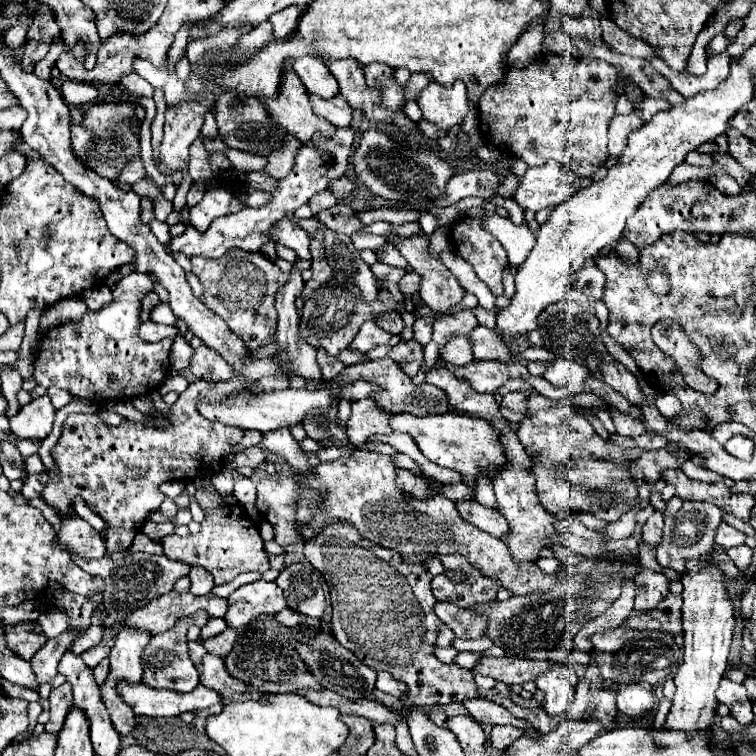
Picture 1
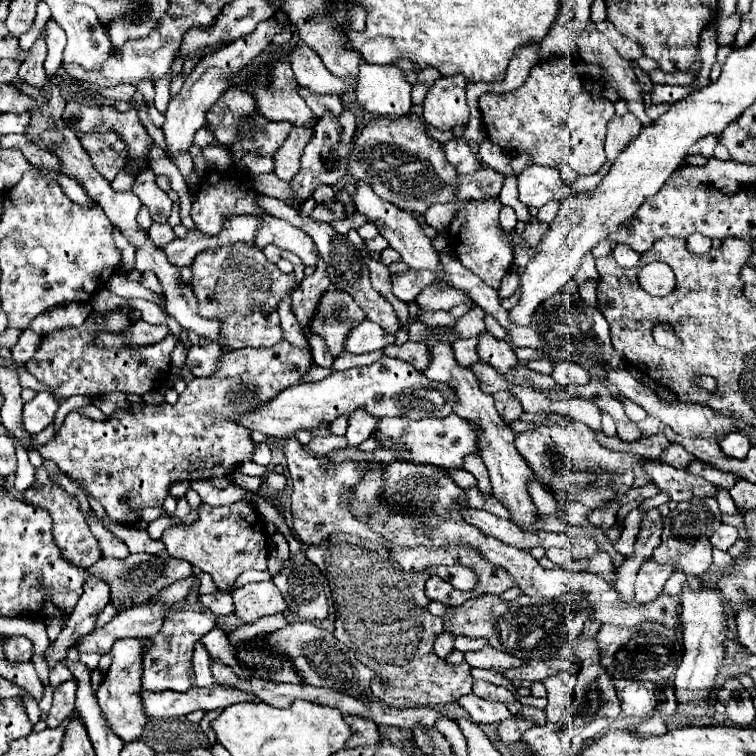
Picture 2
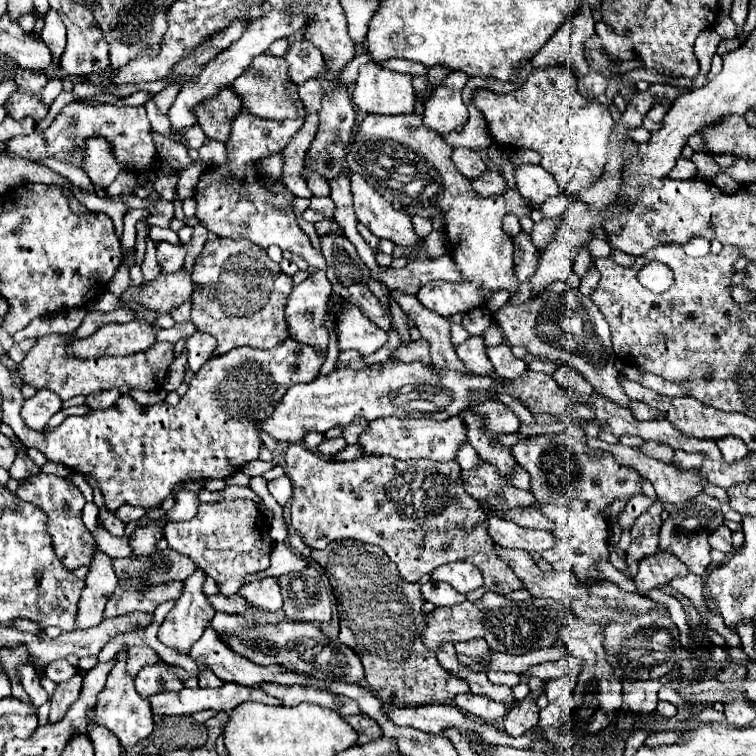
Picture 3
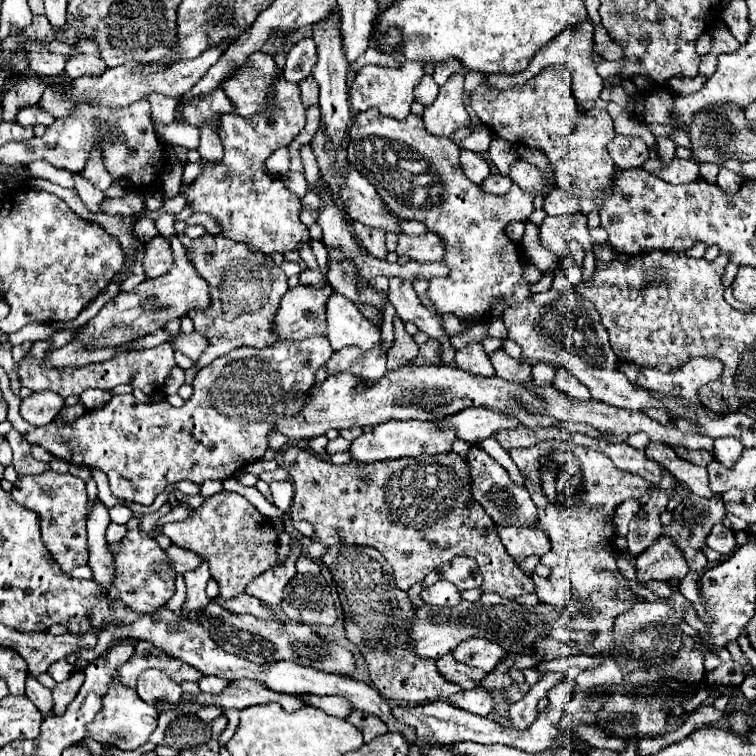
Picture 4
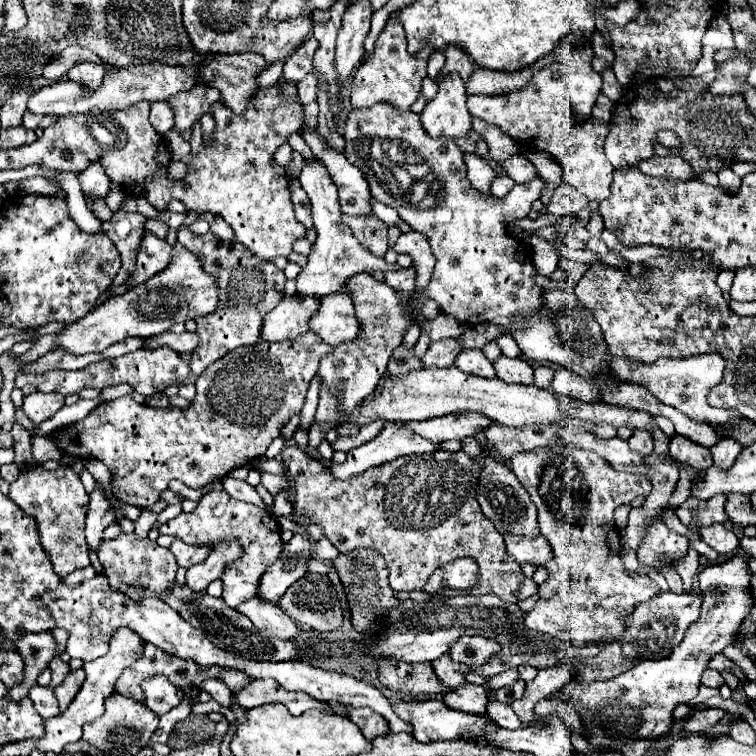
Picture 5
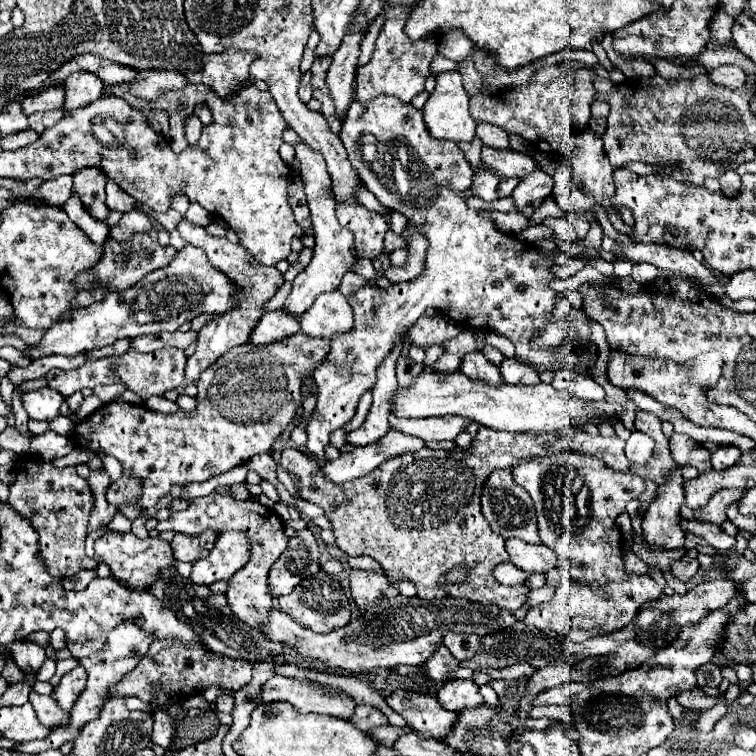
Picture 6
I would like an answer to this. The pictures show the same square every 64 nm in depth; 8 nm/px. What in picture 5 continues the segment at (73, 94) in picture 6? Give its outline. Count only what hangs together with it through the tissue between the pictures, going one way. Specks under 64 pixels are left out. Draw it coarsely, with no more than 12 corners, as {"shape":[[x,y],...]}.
{"shape":[[98,64],[74,66],[72,82],[94,92],[102,84],[104,70]]}

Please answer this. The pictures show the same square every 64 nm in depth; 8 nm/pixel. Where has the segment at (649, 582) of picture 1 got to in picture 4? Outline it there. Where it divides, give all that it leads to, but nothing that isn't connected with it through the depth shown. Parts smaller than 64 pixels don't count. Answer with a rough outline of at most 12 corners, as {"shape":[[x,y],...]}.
{"shape":[[660,536],[636,558],[640,584],[682,578],[684,552]]}

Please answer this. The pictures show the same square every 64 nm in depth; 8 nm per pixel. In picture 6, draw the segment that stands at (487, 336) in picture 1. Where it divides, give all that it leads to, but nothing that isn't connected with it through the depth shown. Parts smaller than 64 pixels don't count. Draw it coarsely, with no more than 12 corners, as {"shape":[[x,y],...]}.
{"shape":[[506,358],[500,372],[508,384],[534,386],[538,372],[516,358]]}

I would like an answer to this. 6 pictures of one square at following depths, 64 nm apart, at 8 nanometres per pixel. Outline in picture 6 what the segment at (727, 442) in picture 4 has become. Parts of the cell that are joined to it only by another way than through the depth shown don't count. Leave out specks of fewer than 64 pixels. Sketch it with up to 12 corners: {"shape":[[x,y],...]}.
{"shape":[[734,446],[712,454],[712,468],[726,470],[736,464],[740,450]]}

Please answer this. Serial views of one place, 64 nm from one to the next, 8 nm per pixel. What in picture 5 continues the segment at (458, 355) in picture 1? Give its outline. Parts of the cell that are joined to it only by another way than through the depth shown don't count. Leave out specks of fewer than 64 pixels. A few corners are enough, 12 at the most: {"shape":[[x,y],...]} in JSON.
{"shape":[[464,350],[456,358],[462,372],[492,378],[492,362],[482,350]]}

